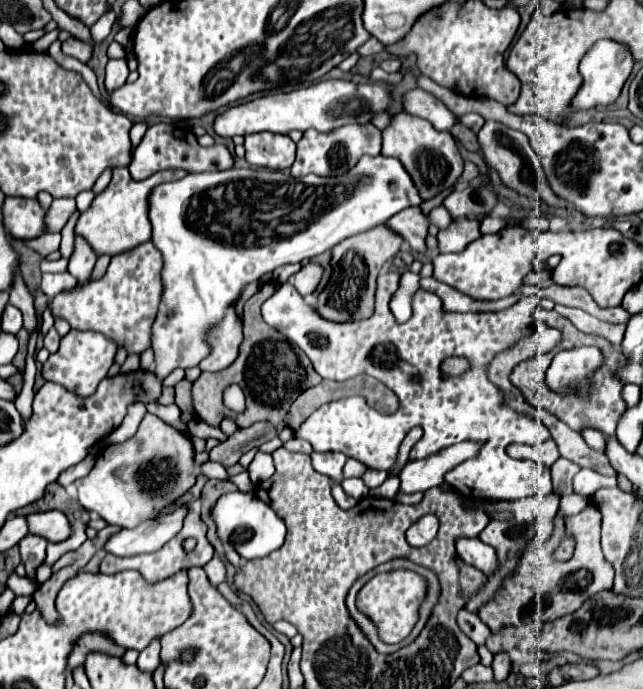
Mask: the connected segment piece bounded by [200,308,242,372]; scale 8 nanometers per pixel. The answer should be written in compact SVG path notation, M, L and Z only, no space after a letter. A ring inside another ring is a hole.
M234 308L226 314L220 328L212 330L208 342L212 346L212 354L208 360L200 362L200 368L206 372L220 372L228 368L238 358L238 346L242 342L242 324L234 314Z

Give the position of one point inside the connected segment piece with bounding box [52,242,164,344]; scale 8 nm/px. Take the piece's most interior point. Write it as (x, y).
(122, 304)

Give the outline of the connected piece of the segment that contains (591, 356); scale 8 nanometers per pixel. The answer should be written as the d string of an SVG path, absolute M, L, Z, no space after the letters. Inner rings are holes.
M594 346L558 352L548 368L546 384L558 394L572 394L584 400L592 398L592 376L604 366L604 352Z

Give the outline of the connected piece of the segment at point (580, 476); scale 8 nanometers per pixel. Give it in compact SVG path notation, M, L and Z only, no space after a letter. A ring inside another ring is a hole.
M584 468L584 470L580 470L580 472L576 474L574 486L576 486L576 488L574 488L576 494L588 498L588 496L592 496L598 488L617 487L618 485L616 477L602 476L602 474L594 472L594 470Z

